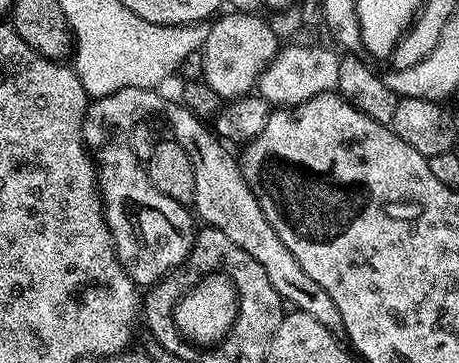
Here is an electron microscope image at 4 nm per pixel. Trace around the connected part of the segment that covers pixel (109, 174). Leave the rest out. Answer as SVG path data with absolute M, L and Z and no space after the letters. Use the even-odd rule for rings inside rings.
M126 87L110 96L99 97L89 104L85 123L82 125L82 137L85 139L90 156L94 159L94 167L98 171L102 205L106 208L106 222L114 240L116 255L124 271L139 287L157 285L159 281L169 277L179 267L185 266L186 258L194 250L196 240L196 224L194 225L195 218L191 210L185 205L176 203L176 199L168 199L168 195L156 191L156 187L152 187L152 179L148 179L145 164L138 161L136 155L132 155L131 135L139 124L149 120L154 113L157 118L166 123L170 119L170 113L166 113L170 105L174 103L174 109L184 106L183 102L158 92L160 91L155 88Z

